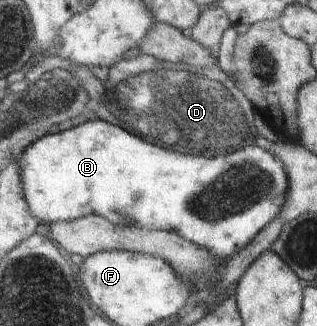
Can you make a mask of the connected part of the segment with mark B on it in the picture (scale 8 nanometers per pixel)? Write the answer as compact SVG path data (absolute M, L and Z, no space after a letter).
M102 118L98 120L89 120L80 123L79 126L65 130L65 132L57 132L57 134L47 134L33 142L20 156L17 162L20 164L20 177L22 178L22 188L25 201L30 206L30 212L34 214L36 219L43 220L43 223L49 224L56 221L71 221L88 215L100 215L110 218L122 225L134 225L146 230L171 232L181 236L183 239L190 241L197 247L207 250L215 259L227 261L235 257L240 251L243 251L249 244L255 240L255 236L274 217L282 210L286 190L289 188L289 177L287 177L286 169L283 167L278 157L273 153L266 152L259 145L252 145L240 152L233 152L231 156L217 156L217 158L207 158L207 156L189 156L189 154L179 154L167 148L159 148L153 146L153 142L146 141L138 135L134 135L123 129L119 125L113 125Z

